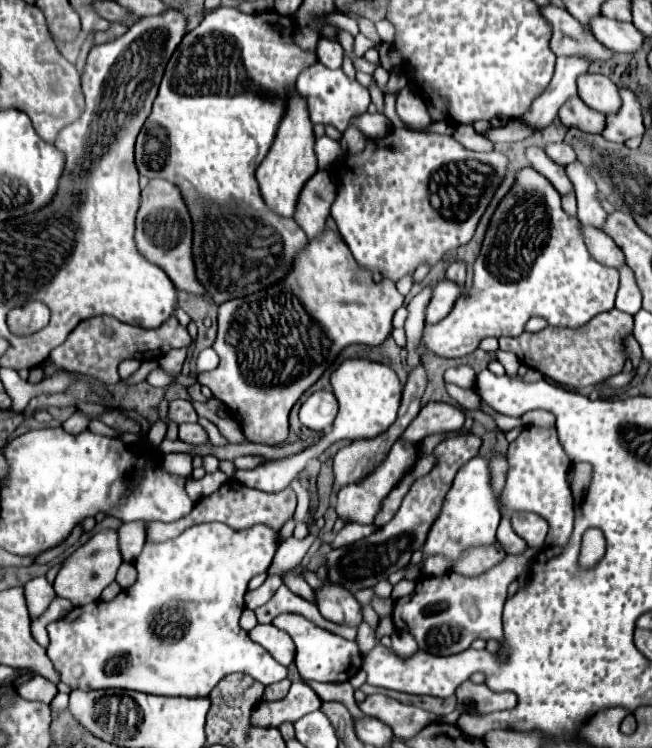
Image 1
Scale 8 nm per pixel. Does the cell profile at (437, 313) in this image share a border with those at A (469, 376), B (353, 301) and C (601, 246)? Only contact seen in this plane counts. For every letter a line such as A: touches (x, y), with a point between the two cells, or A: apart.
A: apart
B: apart
C: apart

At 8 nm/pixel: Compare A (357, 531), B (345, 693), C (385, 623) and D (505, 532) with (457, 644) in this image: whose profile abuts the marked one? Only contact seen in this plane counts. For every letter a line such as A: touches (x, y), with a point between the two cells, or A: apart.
A: apart
B: apart
C: touches (393, 623)
D: touches (517, 554)

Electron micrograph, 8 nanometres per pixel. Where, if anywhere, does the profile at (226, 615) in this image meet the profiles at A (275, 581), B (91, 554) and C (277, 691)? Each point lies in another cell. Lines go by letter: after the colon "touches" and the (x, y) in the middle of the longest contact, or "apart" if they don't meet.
A: touches (244, 597)
B: touches (86, 604)
C: touches (275, 682)

